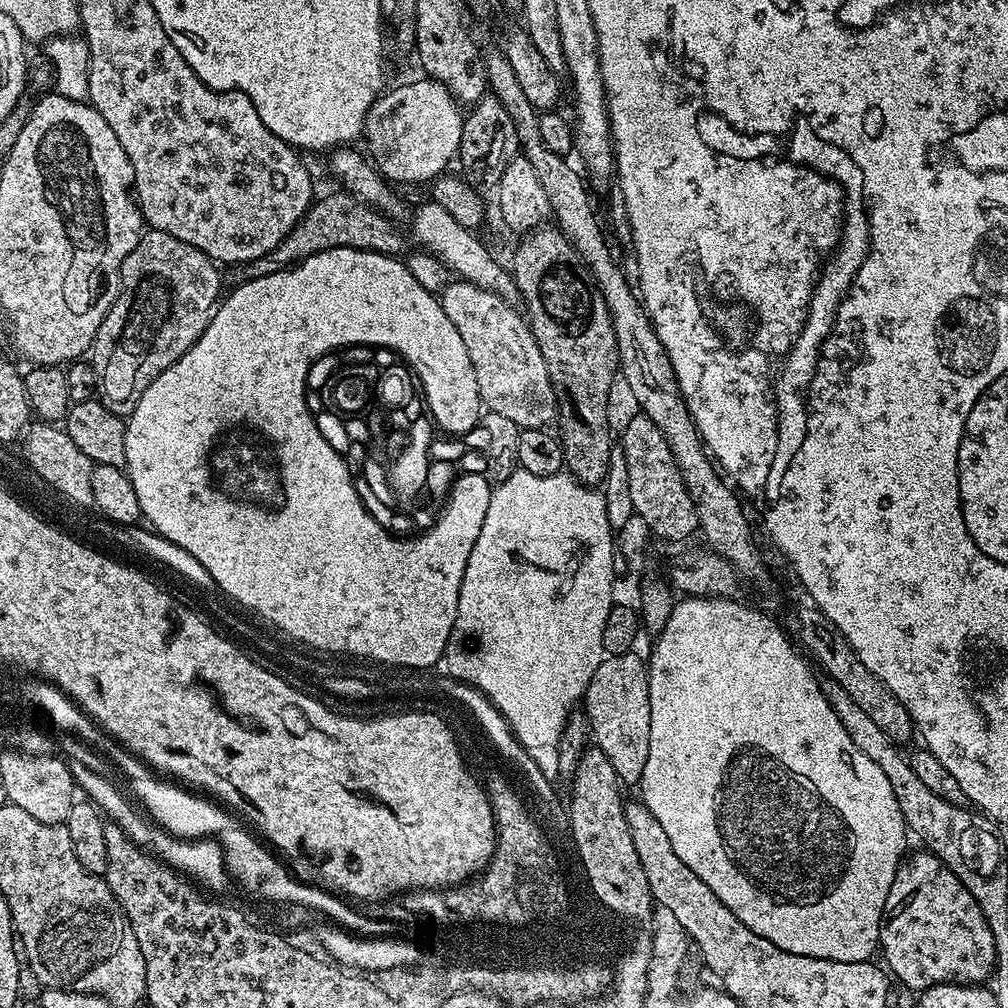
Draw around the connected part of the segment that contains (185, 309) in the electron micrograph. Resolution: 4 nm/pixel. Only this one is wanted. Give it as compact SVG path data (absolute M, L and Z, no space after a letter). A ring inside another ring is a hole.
M155 230L145 231L140 237L138 246L122 262L118 277L120 293L110 306L102 326L96 331L96 340L90 349L90 363L100 383L98 399L114 414L125 418L132 415L134 406L138 406L138 398L146 394L146 386L162 374L170 366L194 346L194 342L206 330L214 309L221 299L220 272L216 261L210 259L202 250L190 246L190 242L182 242L174 238L174 234L166 234Z

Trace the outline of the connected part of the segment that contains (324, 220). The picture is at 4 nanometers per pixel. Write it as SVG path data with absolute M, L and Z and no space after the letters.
M335 190L329 196L313 199L308 213L300 219L294 230L290 230L287 238L270 253L263 256L261 260L254 260L245 269L240 266L231 269L233 281L240 282L245 279L253 280L259 276L269 276L272 272L279 272L285 266L293 262L299 262L305 256L313 256L326 250L335 248L361 248L367 252L386 252L389 254L399 253L399 248L403 246L404 240L400 237L400 232L391 224L389 217L371 208L368 204L363 204L359 198L352 196L346 191Z

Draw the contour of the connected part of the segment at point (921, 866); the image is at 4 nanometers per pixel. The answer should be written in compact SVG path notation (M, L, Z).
M919 851L901 863L896 871L896 881L890 886L890 894L886 898L878 945L879 951L884 951L883 963L887 971L893 977L896 975L908 990L923 990L933 984L983 985L996 971L994 934L990 934L990 926L970 890L962 886L960 879L935 854Z

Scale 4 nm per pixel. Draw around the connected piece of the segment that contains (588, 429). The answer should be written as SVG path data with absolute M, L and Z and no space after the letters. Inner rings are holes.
M541 226L521 239L524 241L517 246L512 256L510 271L519 297L522 300L524 298L524 304L528 307L526 319L542 350L542 358L546 358L546 370L556 391L560 424L558 435L564 451L564 467L581 484L600 486L608 473L610 454L614 447L612 428L608 425L608 395L620 371L618 338L614 334L614 322L610 318L606 298L592 277L592 271L585 266L559 227L548 227Z

